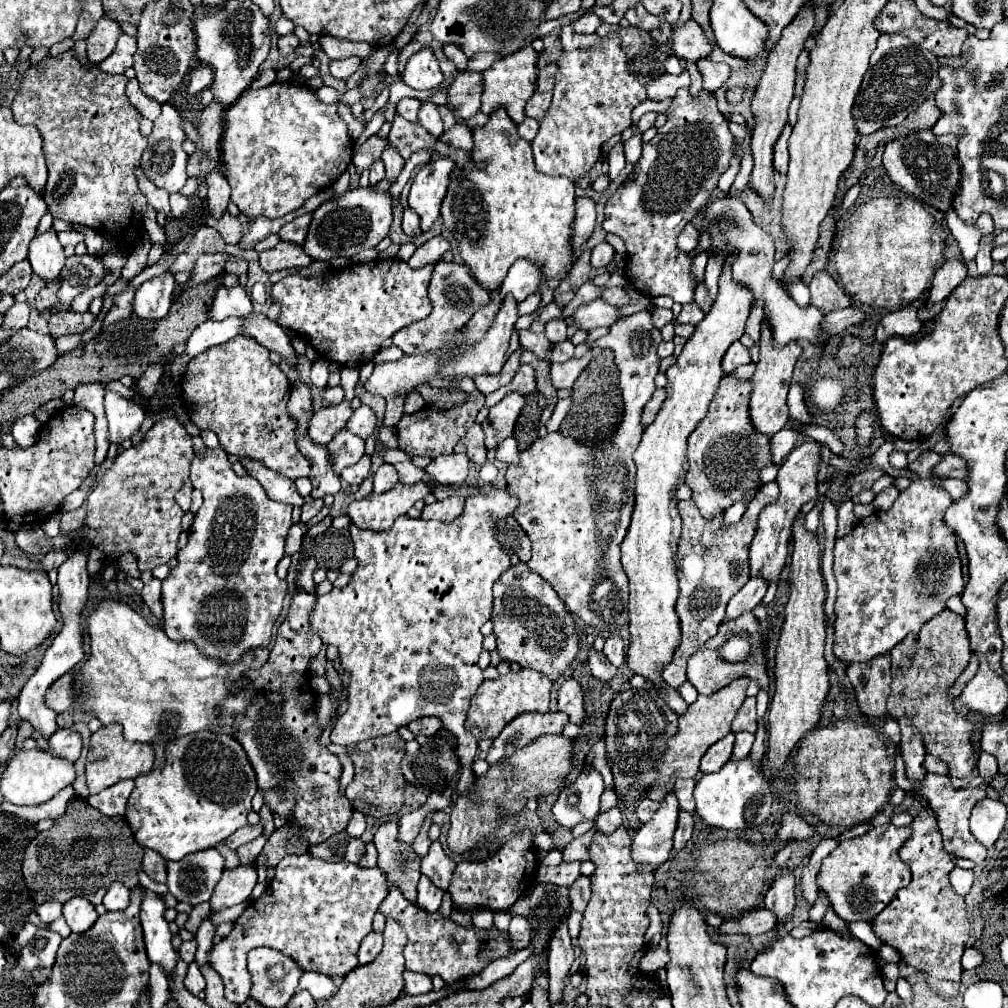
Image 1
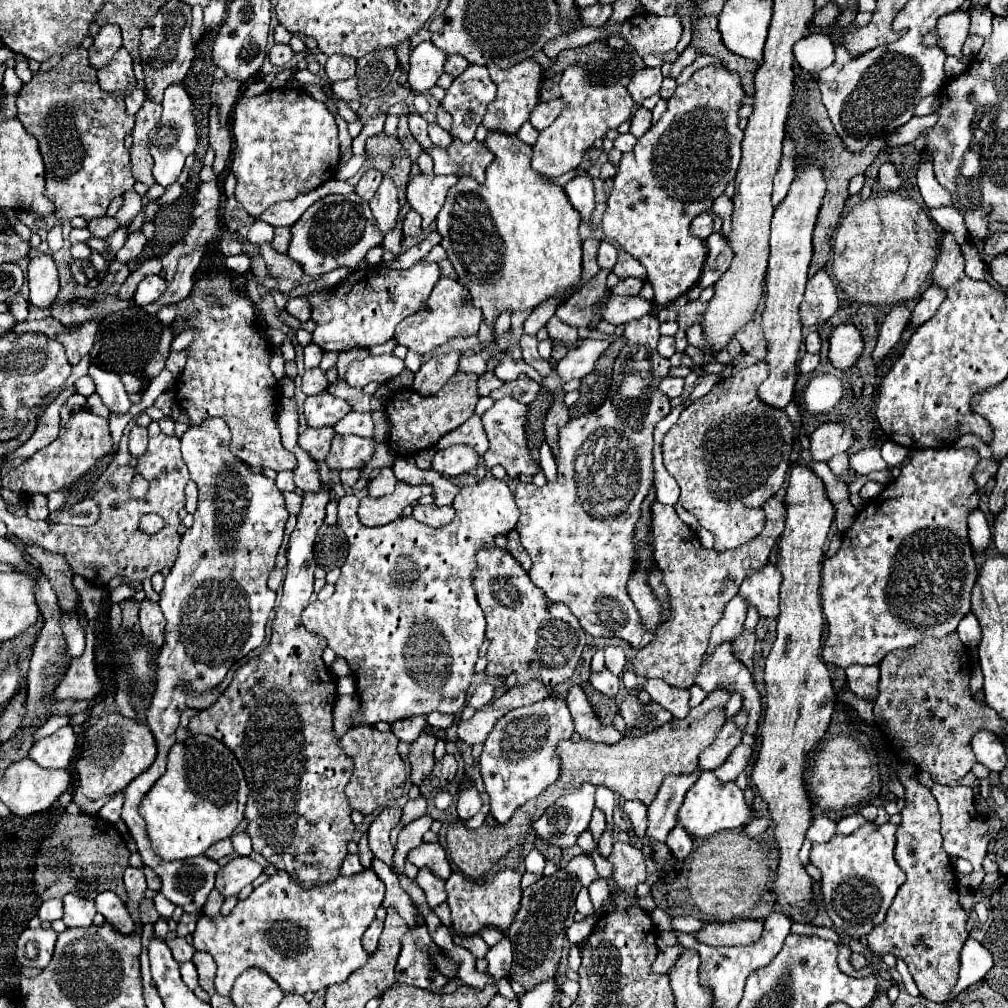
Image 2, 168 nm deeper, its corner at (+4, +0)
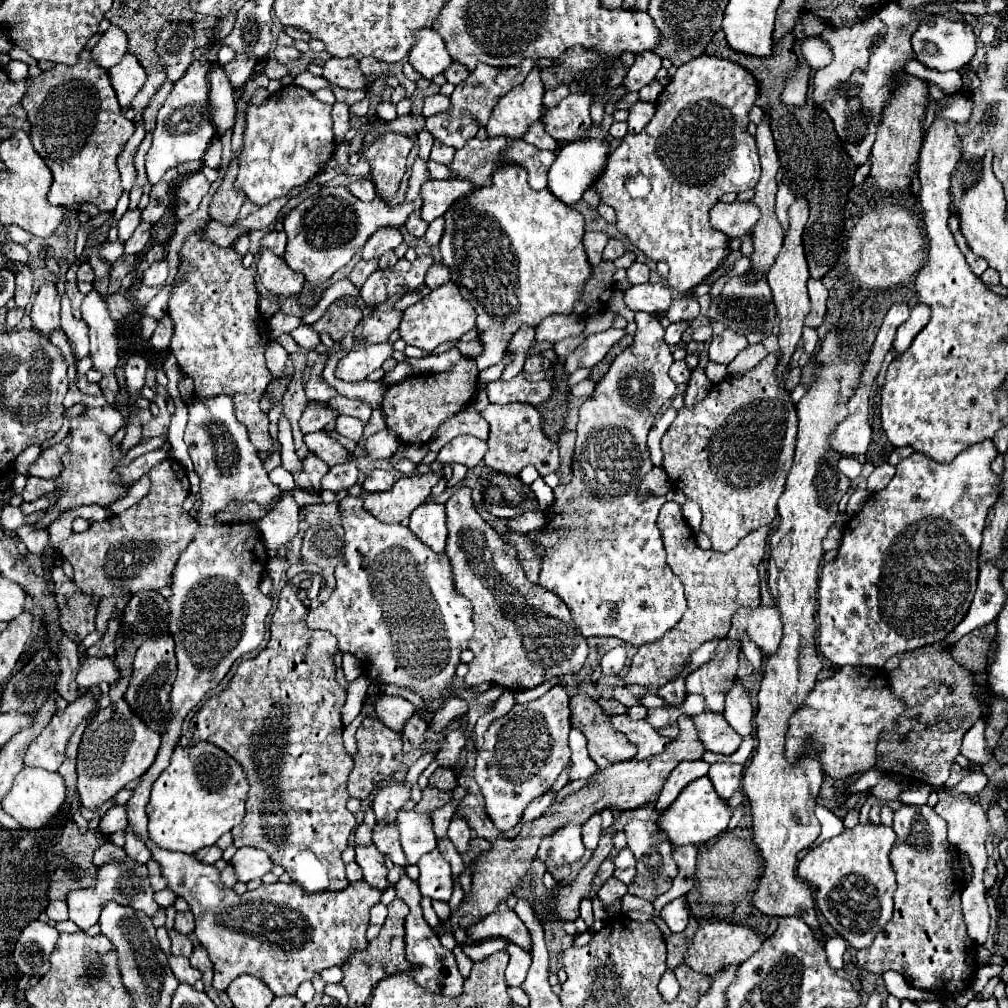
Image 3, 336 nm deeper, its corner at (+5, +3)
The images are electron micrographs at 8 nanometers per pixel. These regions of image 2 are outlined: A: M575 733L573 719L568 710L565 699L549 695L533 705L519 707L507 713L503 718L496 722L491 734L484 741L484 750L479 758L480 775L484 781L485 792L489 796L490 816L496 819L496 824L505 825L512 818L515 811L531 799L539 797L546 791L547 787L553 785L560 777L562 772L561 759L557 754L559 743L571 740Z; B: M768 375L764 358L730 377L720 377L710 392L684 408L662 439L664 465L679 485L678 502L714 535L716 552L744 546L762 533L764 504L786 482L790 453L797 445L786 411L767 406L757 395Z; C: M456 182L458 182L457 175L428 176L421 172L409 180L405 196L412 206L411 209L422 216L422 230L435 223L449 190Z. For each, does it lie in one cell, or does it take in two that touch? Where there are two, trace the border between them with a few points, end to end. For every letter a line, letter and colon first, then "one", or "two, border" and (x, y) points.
A: one
B: one
C: one

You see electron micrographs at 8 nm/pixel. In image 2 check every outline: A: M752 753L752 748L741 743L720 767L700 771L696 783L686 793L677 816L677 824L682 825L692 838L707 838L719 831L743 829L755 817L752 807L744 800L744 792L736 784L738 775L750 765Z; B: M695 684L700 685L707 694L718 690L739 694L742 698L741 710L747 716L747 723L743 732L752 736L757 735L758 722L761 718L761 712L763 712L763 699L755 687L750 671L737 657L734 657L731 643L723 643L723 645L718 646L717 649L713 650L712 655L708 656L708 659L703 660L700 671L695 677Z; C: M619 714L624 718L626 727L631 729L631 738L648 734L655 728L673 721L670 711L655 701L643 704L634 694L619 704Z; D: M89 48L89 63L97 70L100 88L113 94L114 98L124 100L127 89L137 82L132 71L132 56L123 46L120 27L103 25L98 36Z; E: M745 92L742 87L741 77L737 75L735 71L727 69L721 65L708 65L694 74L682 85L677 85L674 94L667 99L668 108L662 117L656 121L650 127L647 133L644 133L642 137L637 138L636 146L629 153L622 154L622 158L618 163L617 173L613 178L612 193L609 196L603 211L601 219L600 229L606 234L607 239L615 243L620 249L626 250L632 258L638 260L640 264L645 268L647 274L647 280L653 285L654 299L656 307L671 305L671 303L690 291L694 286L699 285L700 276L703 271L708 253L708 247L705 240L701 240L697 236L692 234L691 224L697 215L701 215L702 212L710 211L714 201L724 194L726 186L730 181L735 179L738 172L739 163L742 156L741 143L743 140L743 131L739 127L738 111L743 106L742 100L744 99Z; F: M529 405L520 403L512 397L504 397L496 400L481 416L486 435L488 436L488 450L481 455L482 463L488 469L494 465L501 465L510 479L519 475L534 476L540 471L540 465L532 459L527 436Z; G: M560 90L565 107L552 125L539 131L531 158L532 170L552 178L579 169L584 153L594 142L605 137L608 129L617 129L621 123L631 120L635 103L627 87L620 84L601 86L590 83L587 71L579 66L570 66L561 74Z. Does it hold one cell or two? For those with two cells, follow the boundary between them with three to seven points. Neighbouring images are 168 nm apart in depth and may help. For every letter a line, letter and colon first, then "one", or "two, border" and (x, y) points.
A: two, border (712, 771), (721, 781), (735, 782)
B: one
C: one
D: two, border (122, 45), (111, 60), (97, 70)
E: one
F: one
G: one

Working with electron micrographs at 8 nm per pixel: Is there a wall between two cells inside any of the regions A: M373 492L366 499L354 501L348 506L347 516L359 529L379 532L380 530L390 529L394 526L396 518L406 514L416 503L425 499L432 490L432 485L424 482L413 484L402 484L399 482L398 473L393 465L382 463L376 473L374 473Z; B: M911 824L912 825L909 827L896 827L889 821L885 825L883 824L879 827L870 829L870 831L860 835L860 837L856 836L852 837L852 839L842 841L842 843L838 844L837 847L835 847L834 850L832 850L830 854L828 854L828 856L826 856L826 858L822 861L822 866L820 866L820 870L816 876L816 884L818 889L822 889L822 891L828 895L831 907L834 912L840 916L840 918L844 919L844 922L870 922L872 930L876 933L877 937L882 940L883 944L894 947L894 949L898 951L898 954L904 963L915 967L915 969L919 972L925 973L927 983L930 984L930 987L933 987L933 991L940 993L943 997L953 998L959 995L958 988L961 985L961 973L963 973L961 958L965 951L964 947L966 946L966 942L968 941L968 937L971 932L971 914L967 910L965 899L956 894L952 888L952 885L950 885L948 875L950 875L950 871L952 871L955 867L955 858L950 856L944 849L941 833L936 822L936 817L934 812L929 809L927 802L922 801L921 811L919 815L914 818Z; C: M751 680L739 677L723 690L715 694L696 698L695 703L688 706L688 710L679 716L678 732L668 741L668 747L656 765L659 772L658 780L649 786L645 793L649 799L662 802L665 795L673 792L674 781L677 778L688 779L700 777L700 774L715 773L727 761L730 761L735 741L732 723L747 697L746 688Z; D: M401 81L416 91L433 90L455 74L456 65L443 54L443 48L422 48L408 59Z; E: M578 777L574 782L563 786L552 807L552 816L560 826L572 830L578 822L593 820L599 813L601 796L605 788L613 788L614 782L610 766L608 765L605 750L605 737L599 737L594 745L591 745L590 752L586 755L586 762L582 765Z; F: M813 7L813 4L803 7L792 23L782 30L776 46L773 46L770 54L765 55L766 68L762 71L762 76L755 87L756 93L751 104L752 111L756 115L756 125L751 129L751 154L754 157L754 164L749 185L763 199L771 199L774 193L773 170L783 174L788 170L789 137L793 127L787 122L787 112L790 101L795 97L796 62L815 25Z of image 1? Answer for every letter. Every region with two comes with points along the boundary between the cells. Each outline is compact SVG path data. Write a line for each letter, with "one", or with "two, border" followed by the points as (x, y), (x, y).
A: two, border (399, 482), (383, 492), (372, 492)
B: two, border (911, 826), (910, 836), (898, 851), (898, 855), (910, 870), (910, 880), (871, 922)
C: two, border (732, 732), (714, 742), (703, 753), (698, 768), (700, 773)
D: two, border (433, 50), (432, 53), (441, 73), (445, 77)
E: two, border (586, 761), (601, 774), (605, 787)
F: two, border (787, 122), (782, 127), (772, 148), (773, 169)

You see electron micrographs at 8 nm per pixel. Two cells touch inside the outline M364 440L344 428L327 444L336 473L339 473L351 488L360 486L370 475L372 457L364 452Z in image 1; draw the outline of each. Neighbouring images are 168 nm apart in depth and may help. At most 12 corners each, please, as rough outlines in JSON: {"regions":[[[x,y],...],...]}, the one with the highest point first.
{"regions":[[[344,428],[327,447],[336,473],[365,454],[364,440]],[[362,455],[357,463],[340,472],[357,488],[370,475],[372,457]]]}

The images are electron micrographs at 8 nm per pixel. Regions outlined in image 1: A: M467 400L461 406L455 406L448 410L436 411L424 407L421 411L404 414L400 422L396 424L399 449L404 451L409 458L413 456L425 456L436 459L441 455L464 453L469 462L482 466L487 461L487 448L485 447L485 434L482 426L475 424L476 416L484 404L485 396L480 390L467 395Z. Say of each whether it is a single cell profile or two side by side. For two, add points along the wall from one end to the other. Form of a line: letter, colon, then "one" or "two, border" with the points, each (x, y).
A: two, border (475, 424), (457, 441), (453, 451)

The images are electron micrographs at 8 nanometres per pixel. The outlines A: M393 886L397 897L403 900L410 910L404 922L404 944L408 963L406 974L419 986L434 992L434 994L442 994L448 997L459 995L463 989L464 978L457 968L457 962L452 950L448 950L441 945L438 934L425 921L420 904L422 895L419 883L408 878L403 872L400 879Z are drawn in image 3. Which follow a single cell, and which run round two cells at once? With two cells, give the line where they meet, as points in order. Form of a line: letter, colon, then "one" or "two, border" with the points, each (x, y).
A: one

